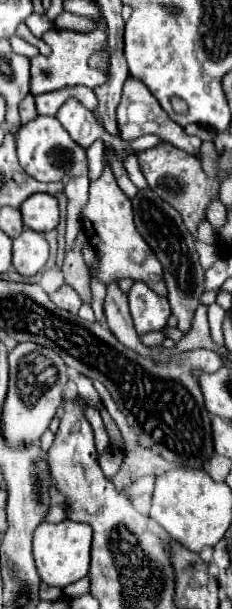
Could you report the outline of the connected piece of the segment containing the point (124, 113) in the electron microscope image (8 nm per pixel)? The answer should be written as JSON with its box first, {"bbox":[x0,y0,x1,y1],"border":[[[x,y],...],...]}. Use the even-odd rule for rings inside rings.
{"bbox":[118,81,202,155],"border":[[[126,81],[124,83],[122,101],[118,105],[118,125],[120,125],[120,137],[122,139],[136,139],[136,137],[142,137],[146,133],[164,133],[164,139],[168,139],[170,143],[174,143],[176,147],[184,149],[190,155],[198,155],[200,145],[202,145],[202,141],[198,137],[186,135],[184,129],[164,113],[164,109],[156,101],[156,97],[152,97],[148,87],[140,85],[140,81]]]}

